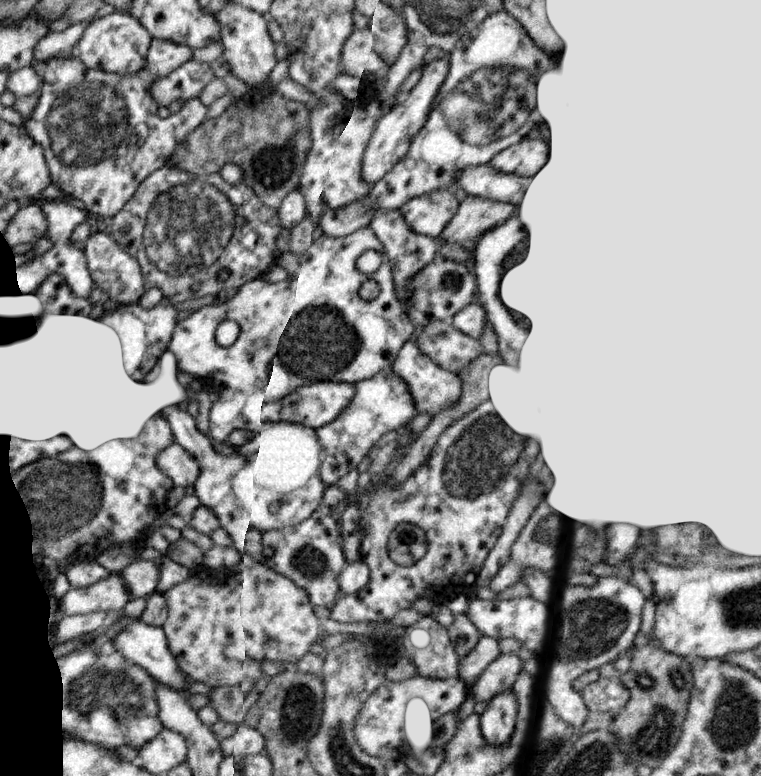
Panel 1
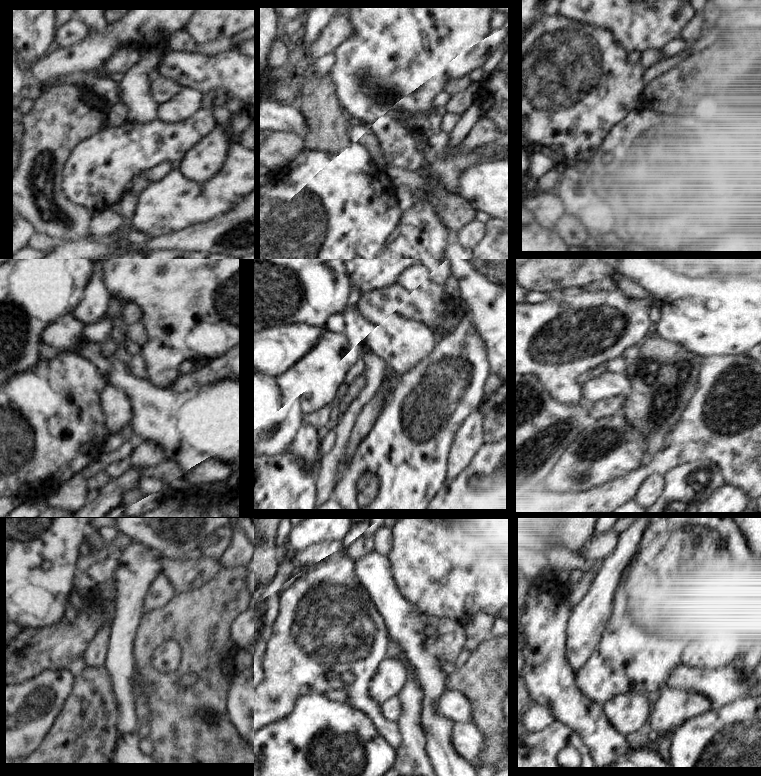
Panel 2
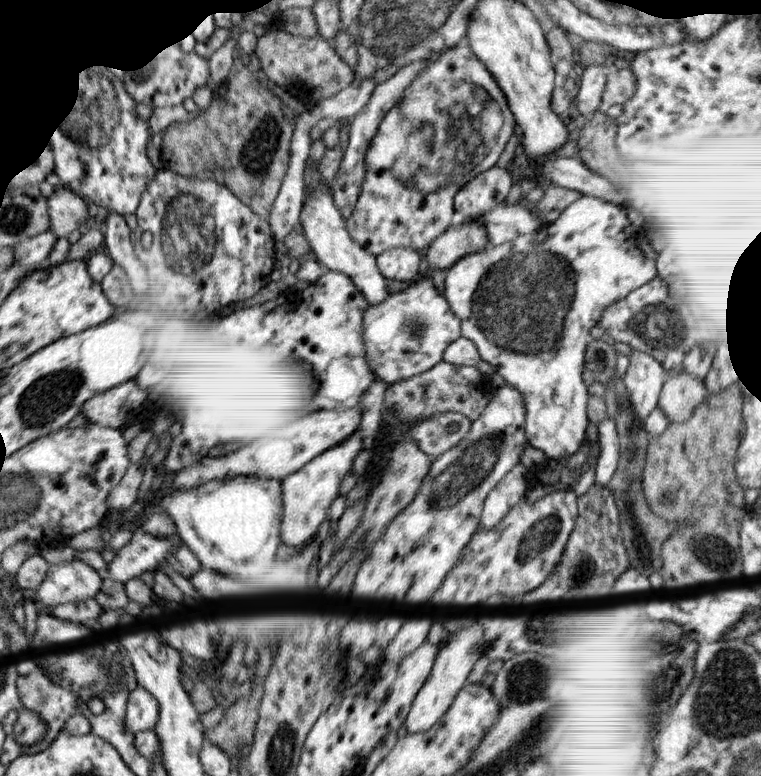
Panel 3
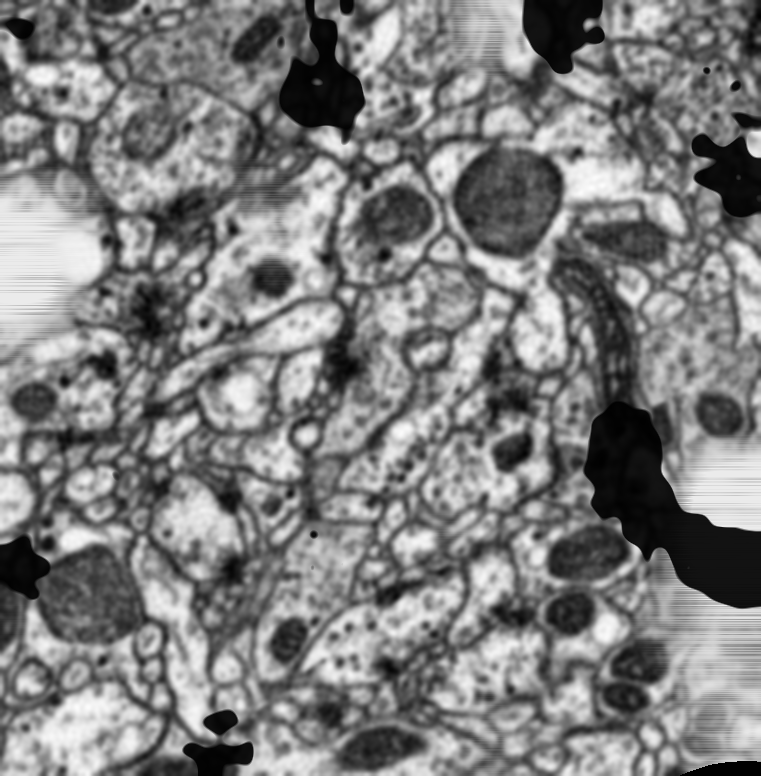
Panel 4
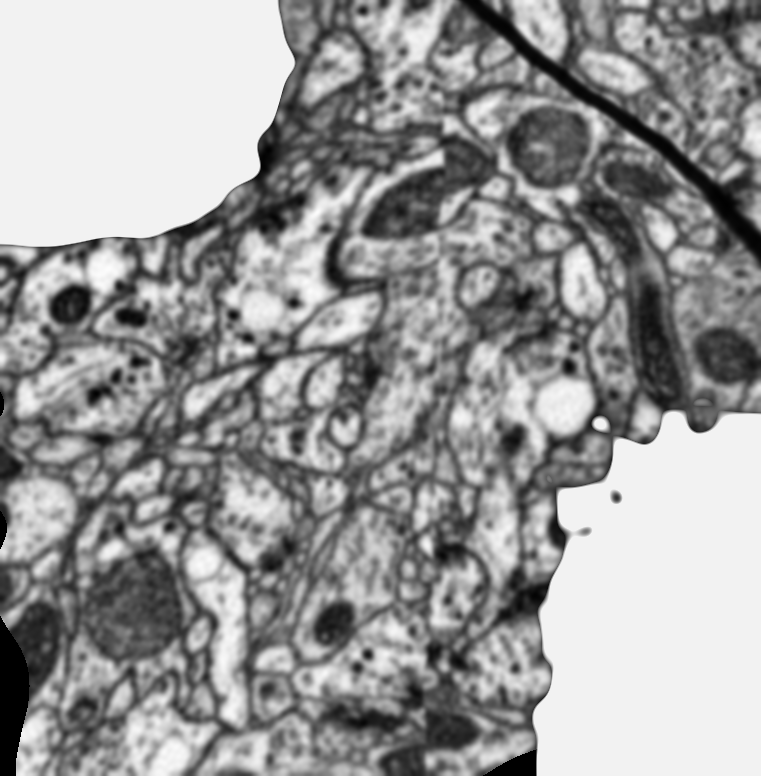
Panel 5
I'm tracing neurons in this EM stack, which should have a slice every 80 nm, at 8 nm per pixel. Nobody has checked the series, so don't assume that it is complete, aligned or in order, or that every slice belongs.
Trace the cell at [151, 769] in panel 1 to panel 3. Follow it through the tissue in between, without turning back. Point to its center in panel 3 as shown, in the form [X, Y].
[143, 708]

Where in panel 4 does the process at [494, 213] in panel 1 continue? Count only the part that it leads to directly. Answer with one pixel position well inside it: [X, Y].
[463, 122]

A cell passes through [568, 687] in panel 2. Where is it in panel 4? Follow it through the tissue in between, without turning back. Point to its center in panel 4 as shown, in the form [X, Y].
[326, 138]

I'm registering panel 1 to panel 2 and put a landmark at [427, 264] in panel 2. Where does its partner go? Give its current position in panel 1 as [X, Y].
[487, 303]

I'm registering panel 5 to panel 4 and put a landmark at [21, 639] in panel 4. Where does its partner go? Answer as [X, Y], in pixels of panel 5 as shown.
[69, 666]

